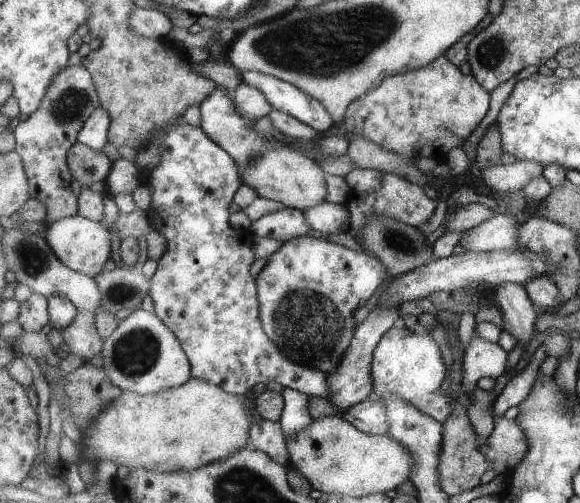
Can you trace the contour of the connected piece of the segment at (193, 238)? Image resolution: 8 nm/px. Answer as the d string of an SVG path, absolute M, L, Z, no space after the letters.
M179 115L160 130L146 147L140 147L140 151L153 145L157 146L161 160L151 170L142 169L141 181L152 188L150 213L158 213L155 228L166 236L169 248L152 276L149 295L154 302L154 311L181 339L193 367L193 377L222 386L229 394L239 396L244 396L258 383L275 381L284 388L309 396L330 398L328 374L290 359L264 331L257 278L250 273L255 260L254 233L249 229L234 229L228 219L231 203L243 184L234 158L202 127L189 124L184 115Z

